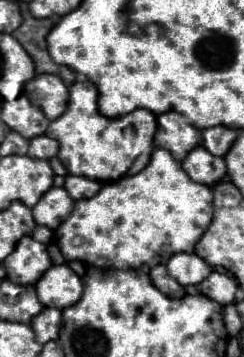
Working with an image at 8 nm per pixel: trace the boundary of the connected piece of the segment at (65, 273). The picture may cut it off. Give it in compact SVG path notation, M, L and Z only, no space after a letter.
M51 265L39 283L39 303L45 307L65 309L75 305L83 293L83 285L69 265Z

